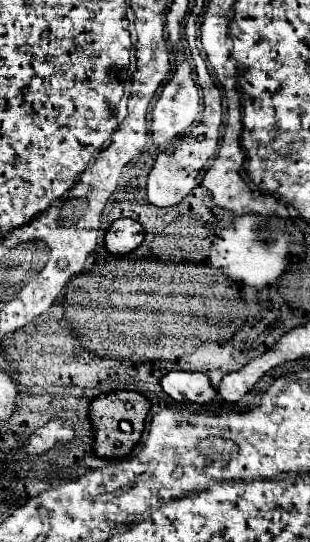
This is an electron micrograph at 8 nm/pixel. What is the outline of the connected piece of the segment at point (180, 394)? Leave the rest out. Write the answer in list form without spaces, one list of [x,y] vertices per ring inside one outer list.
[[[171,371],[159,379],[159,385],[177,403],[209,403],[217,395],[205,373]]]

